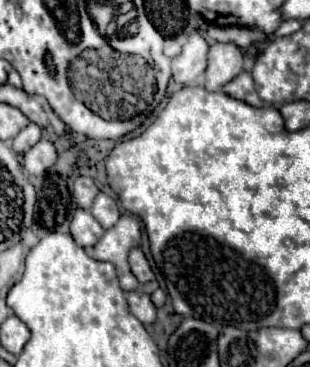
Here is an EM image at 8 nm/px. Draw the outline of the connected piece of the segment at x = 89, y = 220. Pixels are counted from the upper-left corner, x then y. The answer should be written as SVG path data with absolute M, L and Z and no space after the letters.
M77 208L71 220L71 236L79 246L91 248L103 236L103 228L99 226L99 222L93 218L89 210Z

